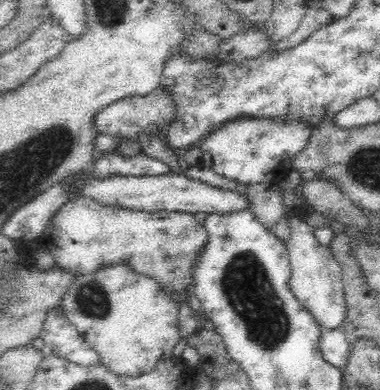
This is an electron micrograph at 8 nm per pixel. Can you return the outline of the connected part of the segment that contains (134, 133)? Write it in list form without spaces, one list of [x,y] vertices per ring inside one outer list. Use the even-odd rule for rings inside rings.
[[[159,86],[148,95],[130,96],[118,99],[114,103],[100,109],[95,115],[94,127],[96,132],[116,137],[117,141],[138,141],[139,137],[150,129],[150,125],[157,126],[158,132],[165,132],[176,117],[176,108],[172,95],[167,89]]]

